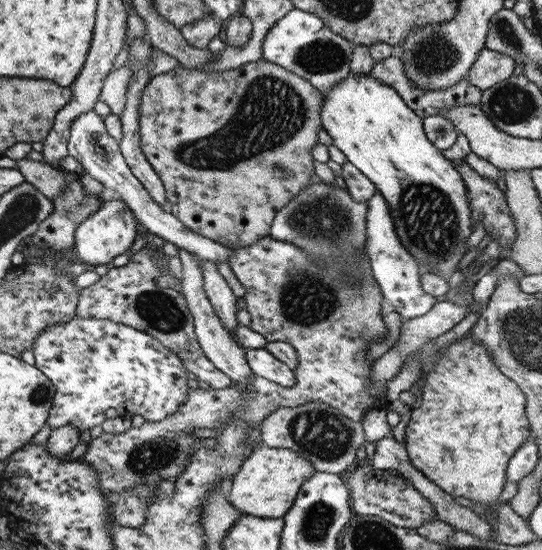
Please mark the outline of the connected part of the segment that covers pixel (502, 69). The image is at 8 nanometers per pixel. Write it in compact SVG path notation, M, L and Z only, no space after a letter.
M484 48L470 67L467 81L480 90L486 90L506 80L512 74L515 65L514 59L507 54Z

